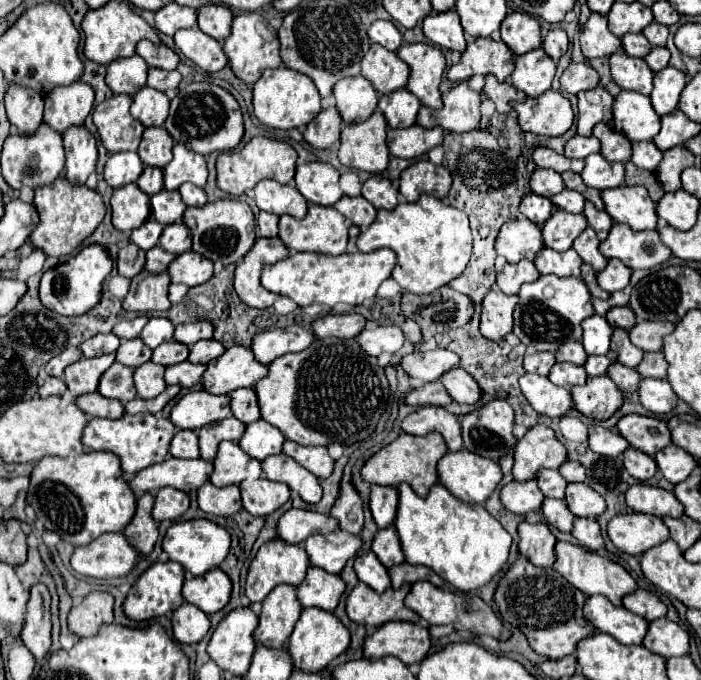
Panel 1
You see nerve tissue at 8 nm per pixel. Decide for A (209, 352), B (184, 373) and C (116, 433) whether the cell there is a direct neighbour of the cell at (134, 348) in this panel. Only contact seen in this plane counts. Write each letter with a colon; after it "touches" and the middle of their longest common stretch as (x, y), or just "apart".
A: apart
B: apart
C: apart

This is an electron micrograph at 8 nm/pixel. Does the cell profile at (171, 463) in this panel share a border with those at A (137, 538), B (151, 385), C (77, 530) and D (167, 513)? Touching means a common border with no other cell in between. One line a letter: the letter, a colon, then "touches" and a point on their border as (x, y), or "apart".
A: touches (146, 491)
B: apart
C: touches (131, 488)
D: touches (172, 487)

